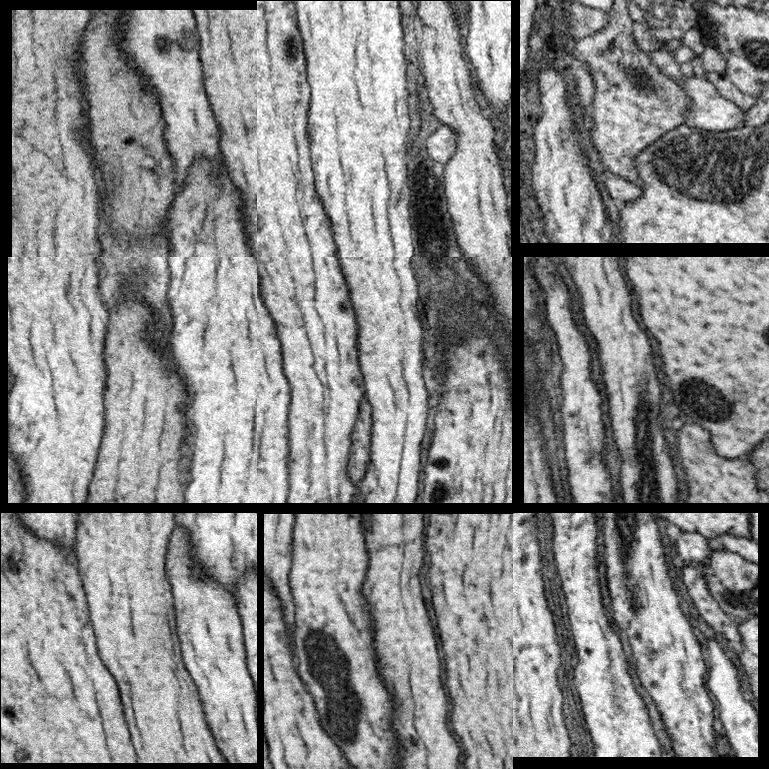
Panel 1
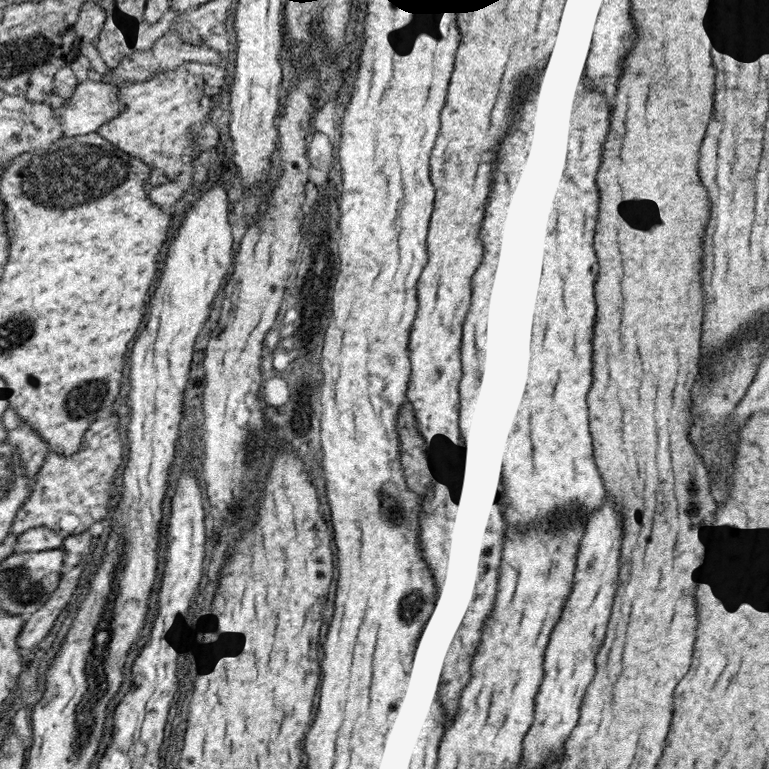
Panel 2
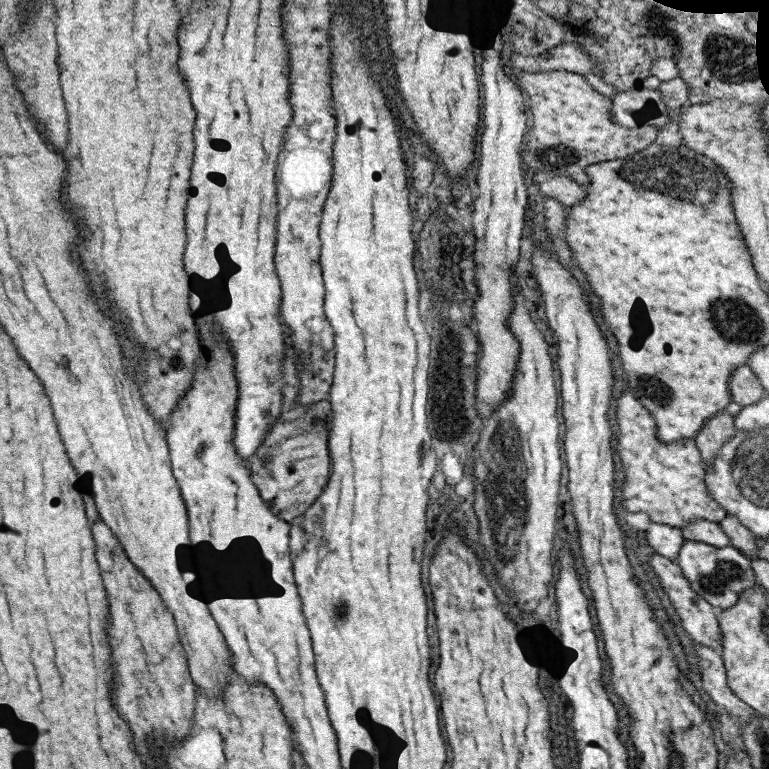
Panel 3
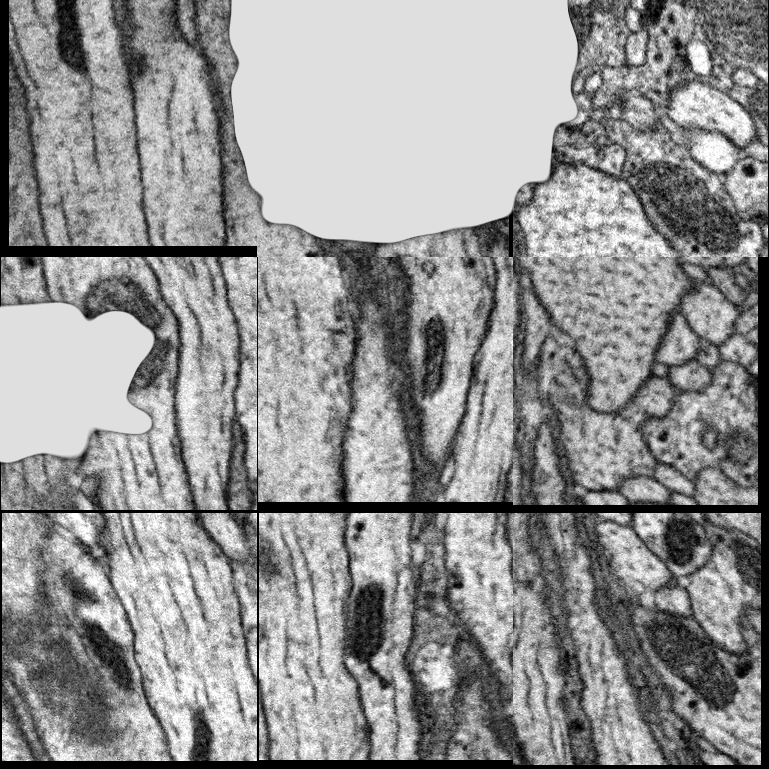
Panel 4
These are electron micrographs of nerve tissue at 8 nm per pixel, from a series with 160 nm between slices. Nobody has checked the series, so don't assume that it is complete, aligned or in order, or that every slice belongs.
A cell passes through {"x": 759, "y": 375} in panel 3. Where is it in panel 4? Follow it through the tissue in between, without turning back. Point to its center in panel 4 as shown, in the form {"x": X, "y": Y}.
{"x": 710, "y": 315}

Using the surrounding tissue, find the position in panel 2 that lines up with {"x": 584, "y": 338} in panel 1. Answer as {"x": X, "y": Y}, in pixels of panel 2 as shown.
{"x": 185, "y": 345}

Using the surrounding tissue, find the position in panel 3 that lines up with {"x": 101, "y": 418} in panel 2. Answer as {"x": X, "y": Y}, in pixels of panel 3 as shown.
{"x": 660, "y": 420}

